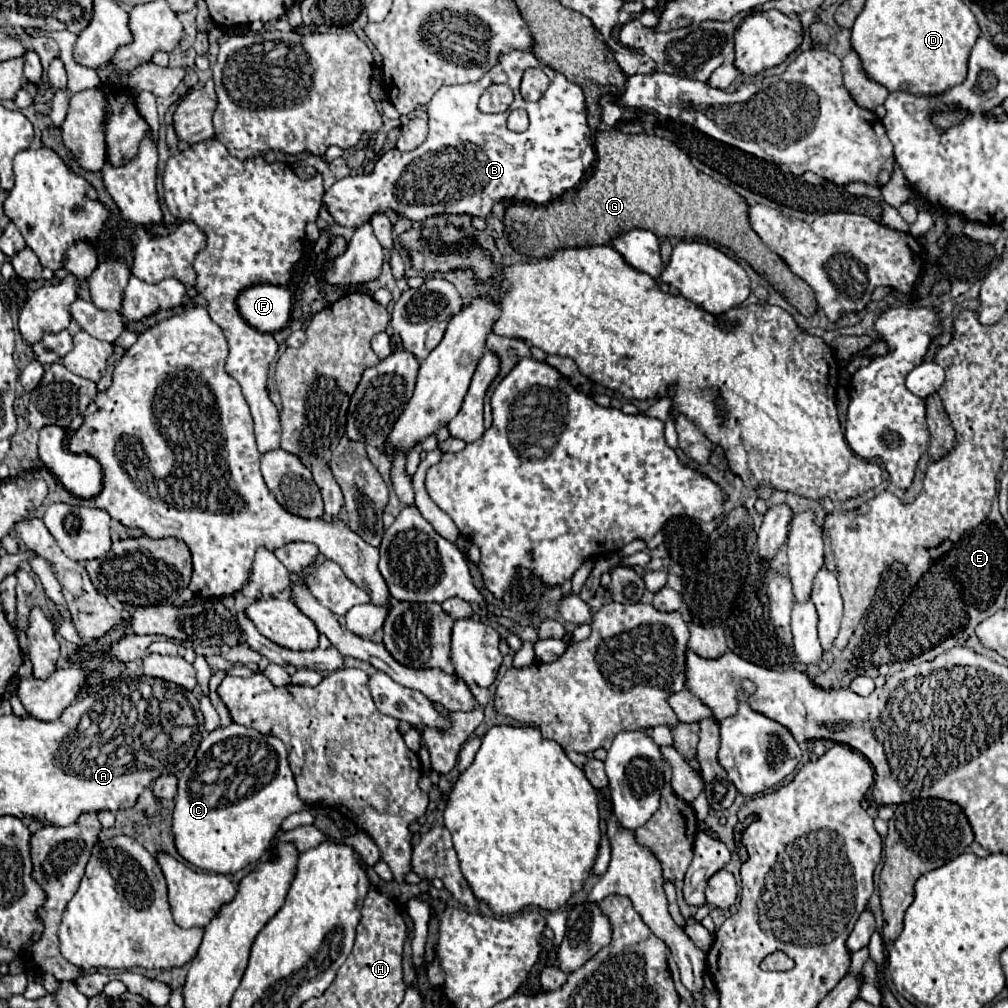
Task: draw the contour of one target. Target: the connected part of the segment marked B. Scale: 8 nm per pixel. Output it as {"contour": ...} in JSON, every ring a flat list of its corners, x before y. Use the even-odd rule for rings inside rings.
{"contour":[[514,51,502,59,494,71,486,73,480,81,468,85,448,85,442,87,434,99,428,103,428,137,426,141,410,153,400,153,396,149,386,151,374,171,370,175,354,175,336,181,322,197,322,207,332,215,332,219,344,227,360,227,374,213,384,213,386,209,394,209,396,213,412,219,424,221,434,213,468,213,474,217,474,227,484,229,484,217,492,213,492,205,496,201,514,199,526,203,548,203,560,197,564,191,570,191,580,185,580,181,588,175,594,163,594,147,590,141,590,129,586,123,586,107,584,93,576,83,570,83,562,73,542,65,532,53],[528,67,544,69,550,77,550,85,540,101,526,103,520,95,520,79],[492,83,506,83,514,91,512,109,524,107,530,115,530,127,524,133,514,133,506,127,508,111,504,113,482,113,478,109,478,99,486,87]]}

